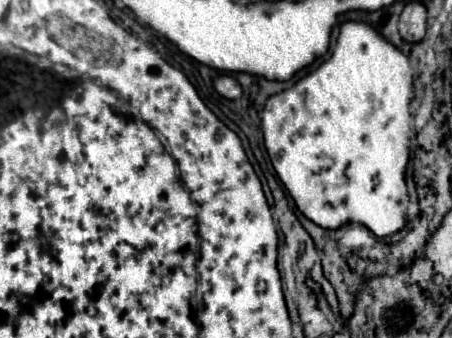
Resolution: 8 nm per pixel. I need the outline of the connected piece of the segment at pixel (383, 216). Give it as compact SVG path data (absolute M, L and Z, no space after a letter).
M346 22L336 30L336 42L330 50L328 60L316 68L312 74L304 76L300 82L294 84L294 90L288 88L280 94L274 94L268 98L264 112L262 112L262 130L264 130L264 144L268 150L268 156L272 160L272 166L276 170L276 174L280 176L280 180L284 182L284 186L288 188L290 196L294 198L298 210L310 218L314 224L322 226L322 228L340 228L346 222L360 222L366 228L370 228L378 238L382 236L390 236L394 232L398 232L408 220L410 220L410 202L408 202L408 190L406 190L406 182L404 182L404 172L406 172L406 164L408 164L408 148L410 148L410 138L408 138L408 104L414 96L412 90L412 76L410 76L410 64L408 58L386 38L382 38L372 26L362 24L362 22Z

